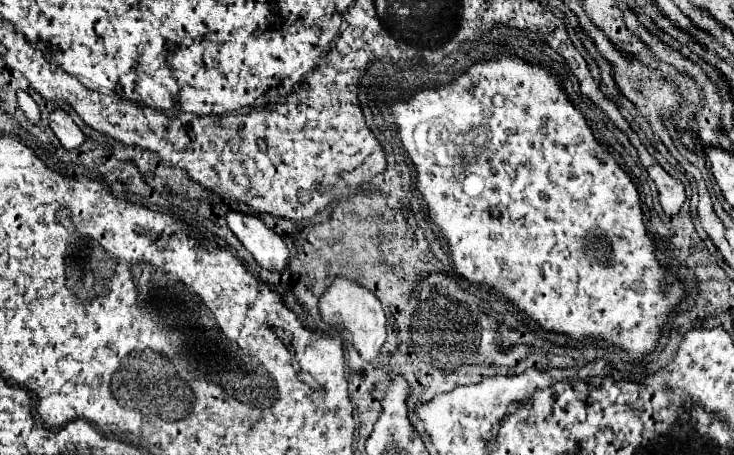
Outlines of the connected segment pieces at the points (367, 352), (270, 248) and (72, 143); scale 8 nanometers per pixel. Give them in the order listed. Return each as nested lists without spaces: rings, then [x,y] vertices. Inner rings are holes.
[[[336,277],[320,297],[320,313],[326,323],[344,323],[344,327],[352,333],[354,347],[358,349],[364,361],[372,361],[374,357],[378,357],[380,347],[386,341],[386,319],[382,303],[370,289],[362,287],[352,279]]]
[[[228,209],[226,221],[232,233],[262,267],[282,271],[288,265],[288,247],[284,239],[274,229],[266,227],[260,217]]]
[[[52,109],[48,115],[50,129],[56,133],[60,143],[66,149],[76,149],[84,141],[84,133],[78,129],[78,125],[72,121],[72,117],[64,109]]]

